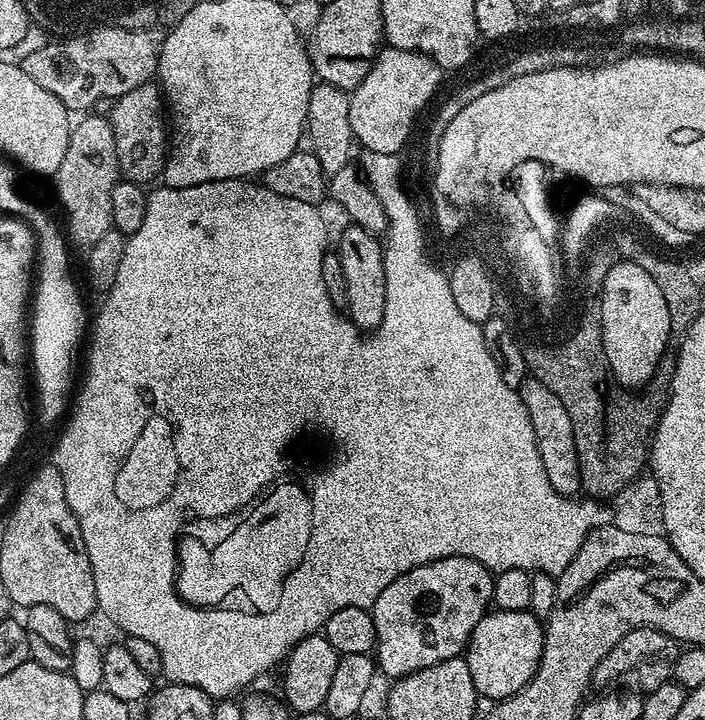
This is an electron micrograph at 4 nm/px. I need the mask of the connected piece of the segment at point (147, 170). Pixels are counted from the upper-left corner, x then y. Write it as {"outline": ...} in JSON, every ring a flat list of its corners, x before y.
{"outline":[[152,82,134,86,134,90,113,99,112,111,107,118,114,130,114,146,118,154,120,176,126,180,133,180,138,185,148,186,155,176,157,179,163,173,166,159,166,108,162,103,161,89]]}

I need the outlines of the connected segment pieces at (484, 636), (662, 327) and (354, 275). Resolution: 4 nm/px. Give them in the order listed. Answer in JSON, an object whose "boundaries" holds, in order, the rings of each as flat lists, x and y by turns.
{"boundaries":[[[489,611,474,626,472,637,468,640,466,659,470,666,470,678,474,678,474,686,481,697,488,702,499,702,515,692,521,692,532,680,532,675,538,670,538,662,542,658,544,649,544,624,531,611,527,612,502,612]],[[623,260,620,264,613,266,606,274,605,282,598,293,600,308,601,338,604,341,604,350,610,370,621,387,637,389,649,383,655,374,656,367,660,364,666,352,669,351,668,338,673,335,673,320,667,302,658,288,658,283,642,268,632,264,629,260]],[[349,223,340,236,340,272,344,275,344,296,348,299,351,323,361,330,374,330,386,314,386,266,384,244,375,232]]]}

